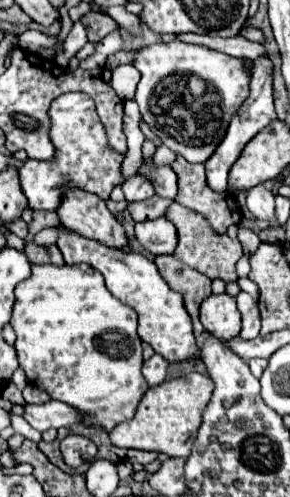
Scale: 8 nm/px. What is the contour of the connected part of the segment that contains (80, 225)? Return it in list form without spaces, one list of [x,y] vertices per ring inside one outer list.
[[[67,189],[57,209],[59,221],[71,231],[101,241],[113,247],[125,247],[127,235],[121,223],[111,215],[105,201],[95,193],[83,193],[81,189]]]

